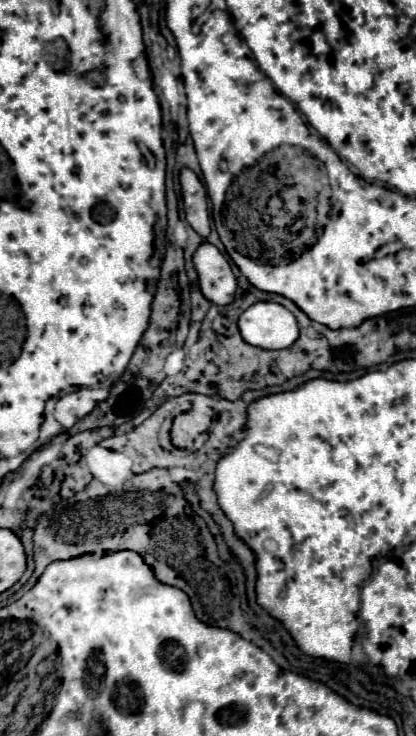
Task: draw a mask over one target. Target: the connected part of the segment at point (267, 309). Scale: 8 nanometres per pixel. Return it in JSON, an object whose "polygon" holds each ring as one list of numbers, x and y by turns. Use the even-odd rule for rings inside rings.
{"polygon":[[275,302,249,306,239,318,239,330,247,344,263,350,283,350,299,338,295,316]]}

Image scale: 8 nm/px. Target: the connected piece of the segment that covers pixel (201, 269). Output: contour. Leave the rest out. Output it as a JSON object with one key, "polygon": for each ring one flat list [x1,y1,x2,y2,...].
{"polygon":[[203,242,193,254,193,266,199,276,203,296,219,306,231,304,237,290,237,280,225,256,209,242]]}

